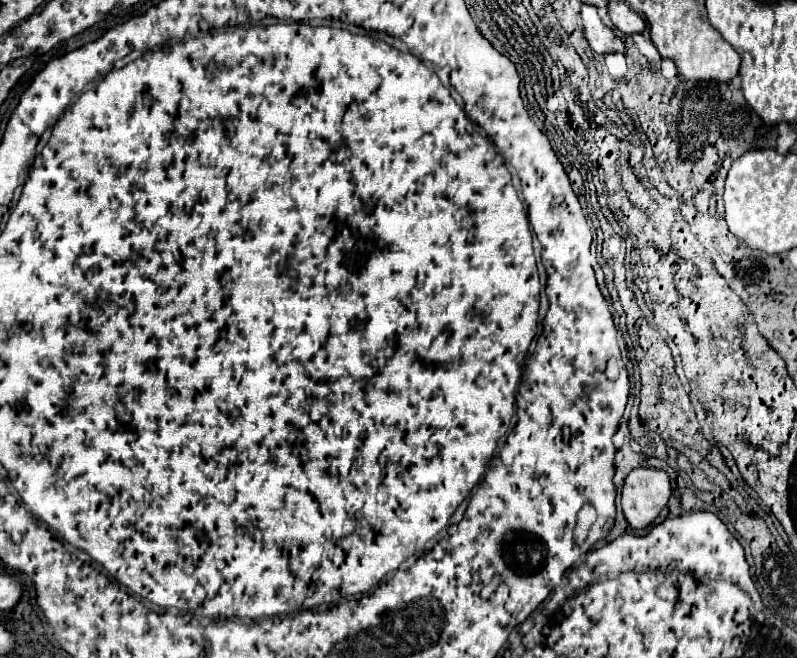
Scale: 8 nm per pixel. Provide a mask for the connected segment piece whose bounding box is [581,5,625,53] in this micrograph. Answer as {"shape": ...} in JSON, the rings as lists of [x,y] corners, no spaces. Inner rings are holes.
{"shape":[[[581,5],[581,19],[587,43],[595,53],[625,53],[625,43],[613,33],[613,29],[609,29],[601,21],[601,17],[597,15],[597,7]]]}

